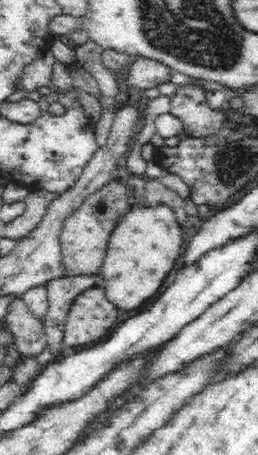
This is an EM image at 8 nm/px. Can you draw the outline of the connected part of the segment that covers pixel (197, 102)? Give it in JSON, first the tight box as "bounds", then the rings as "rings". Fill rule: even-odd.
{"bounds":[170,86,225,138],"rings":[[[178,86],[171,96],[170,113],[183,121],[186,136],[204,138],[225,132],[225,114],[211,109],[205,93],[198,88]]]}

